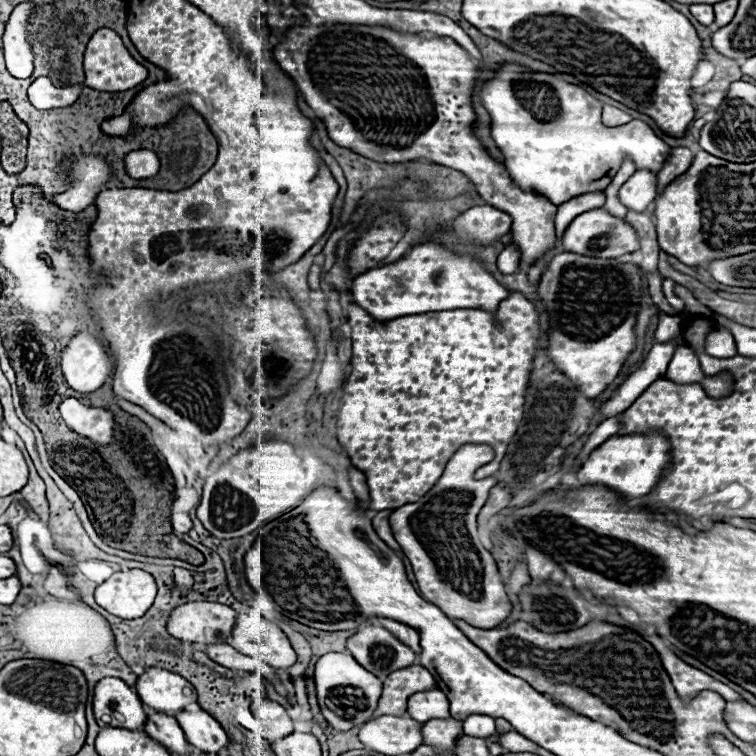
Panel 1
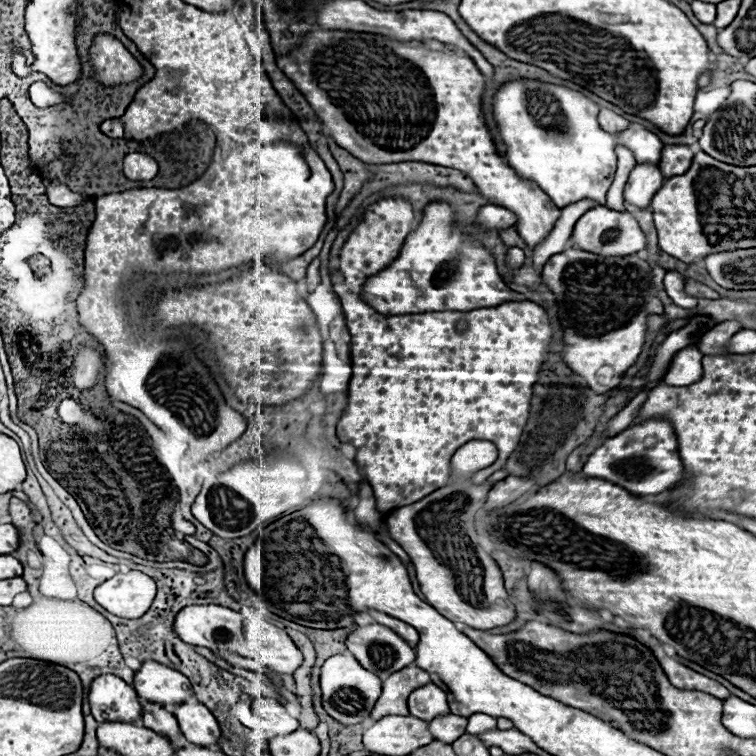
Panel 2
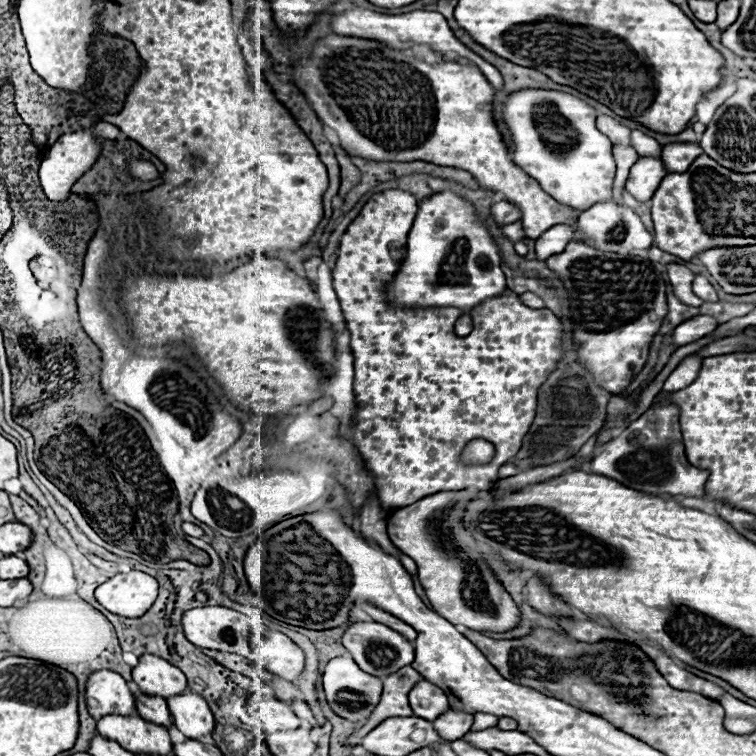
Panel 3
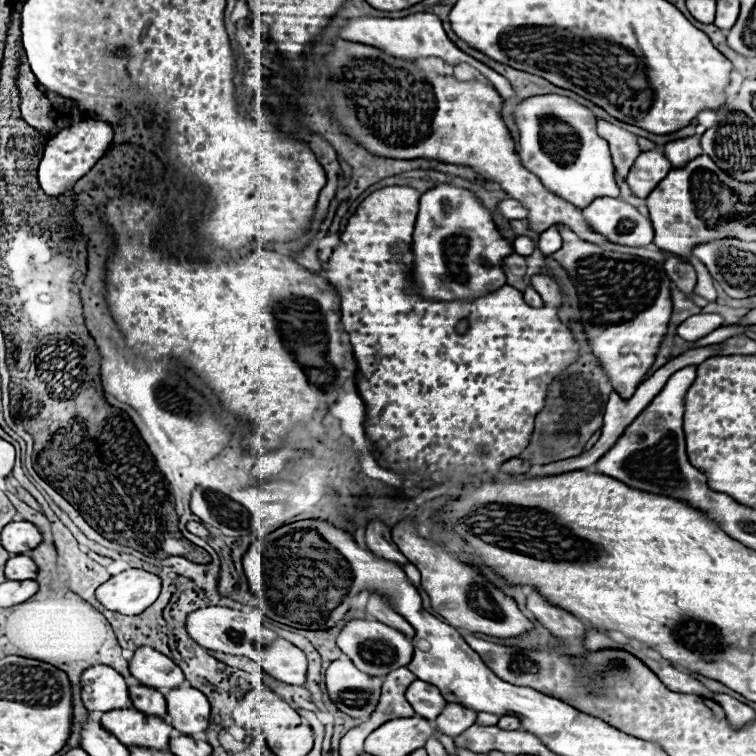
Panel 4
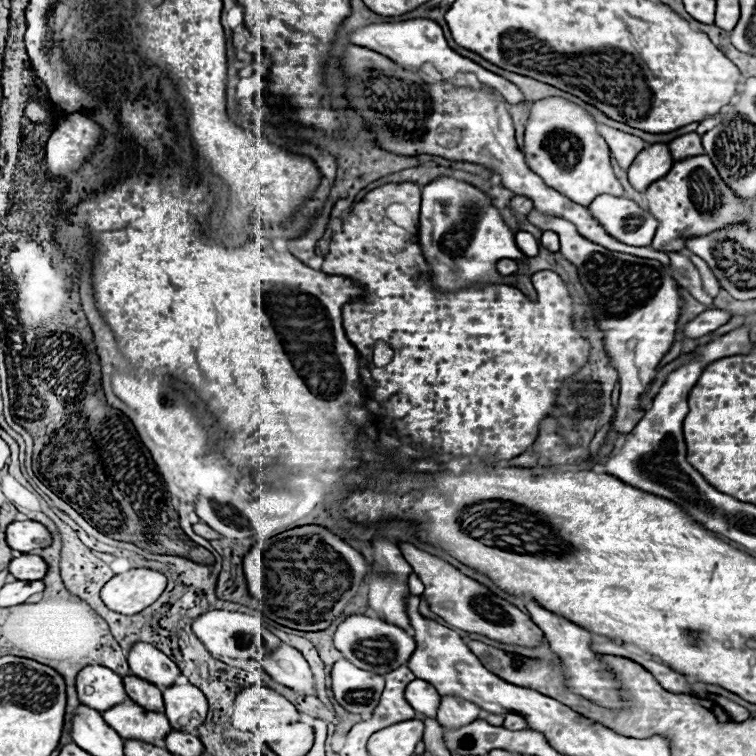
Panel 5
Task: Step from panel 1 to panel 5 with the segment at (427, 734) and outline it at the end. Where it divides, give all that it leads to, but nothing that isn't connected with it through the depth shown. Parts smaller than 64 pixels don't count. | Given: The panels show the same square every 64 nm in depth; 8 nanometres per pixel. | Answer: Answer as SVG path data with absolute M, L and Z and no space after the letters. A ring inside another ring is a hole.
M442 696L440 698L436 718L444 728L466 726L468 722L474 722L478 716L480 716L480 708L472 702L466 702L464 698L458 698L458 696Z

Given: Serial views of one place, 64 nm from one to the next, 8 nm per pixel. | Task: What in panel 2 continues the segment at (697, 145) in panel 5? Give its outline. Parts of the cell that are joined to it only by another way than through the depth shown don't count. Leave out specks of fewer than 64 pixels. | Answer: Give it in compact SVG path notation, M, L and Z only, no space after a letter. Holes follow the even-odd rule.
M666 144L662 150L662 160L660 160L660 170L664 178L672 178L676 174L684 174L690 164L692 164L694 152L686 144Z

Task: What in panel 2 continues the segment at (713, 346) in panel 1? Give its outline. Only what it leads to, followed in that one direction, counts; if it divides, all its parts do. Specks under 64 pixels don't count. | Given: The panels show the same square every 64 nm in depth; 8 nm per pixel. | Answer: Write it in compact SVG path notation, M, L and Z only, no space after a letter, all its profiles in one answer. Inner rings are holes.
M726 320L715 325L712 330L704 334L698 344L698 348L704 355L726 355L728 340L732 334L742 330L742 322L738 320Z

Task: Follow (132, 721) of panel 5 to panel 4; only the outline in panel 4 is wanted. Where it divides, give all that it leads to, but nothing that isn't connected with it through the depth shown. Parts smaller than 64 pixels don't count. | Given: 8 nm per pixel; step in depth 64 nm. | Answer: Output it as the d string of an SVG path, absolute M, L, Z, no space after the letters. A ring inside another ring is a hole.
M136 708L110 710L100 716L100 724L112 732L124 746L148 746L168 750L172 726L156 716L148 716Z

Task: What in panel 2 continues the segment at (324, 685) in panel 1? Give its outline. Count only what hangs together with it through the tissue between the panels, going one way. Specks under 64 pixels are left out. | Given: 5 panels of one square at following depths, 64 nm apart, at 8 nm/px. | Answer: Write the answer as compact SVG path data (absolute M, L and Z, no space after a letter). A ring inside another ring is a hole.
M336 654L332 658L328 658L322 666L322 674L320 674L320 688L322 688L322 704L326 708L326 712L342 722L342 724L360 724L364 722L370 712L372 712L372 706L376 704L376 700L380 698L380 692L382 692L382 680L364 670L356 658L352 654Z

